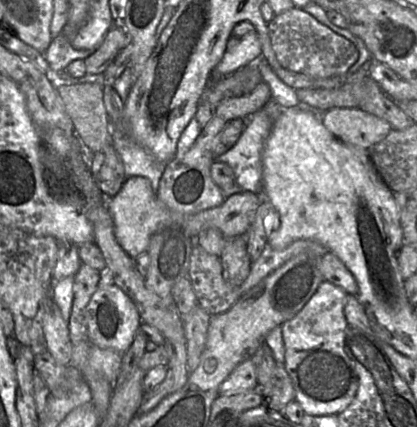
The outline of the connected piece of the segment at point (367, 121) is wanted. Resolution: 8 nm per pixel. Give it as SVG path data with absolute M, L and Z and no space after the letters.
M332 108L322 113L321 119L338 140L366 150L393 129L386 120L359 108Z

